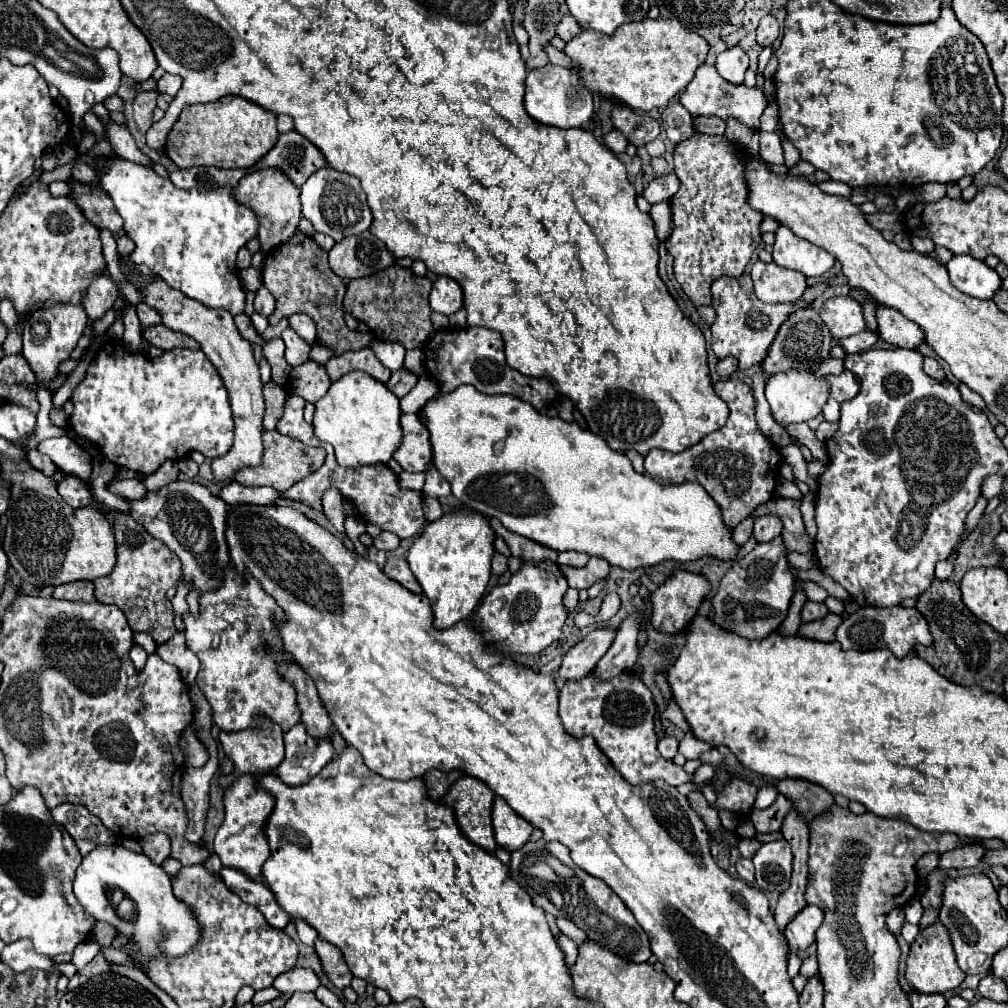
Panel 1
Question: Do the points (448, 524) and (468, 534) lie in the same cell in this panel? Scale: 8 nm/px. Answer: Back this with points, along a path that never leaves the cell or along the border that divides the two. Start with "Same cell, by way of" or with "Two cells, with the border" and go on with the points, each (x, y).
Same cell, by way of (464, 521)

